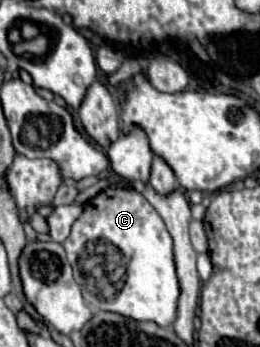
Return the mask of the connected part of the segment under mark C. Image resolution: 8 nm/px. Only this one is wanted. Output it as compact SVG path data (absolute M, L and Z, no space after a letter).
M110 186L84 204L82 216L74 222L70 236L62 244L74 268L74 278L82 288L84 300L94 310L116 312L134 320L152 320L158 326L172 326L178 312L180 282L174 262L174 242L152 204L134 188Z

